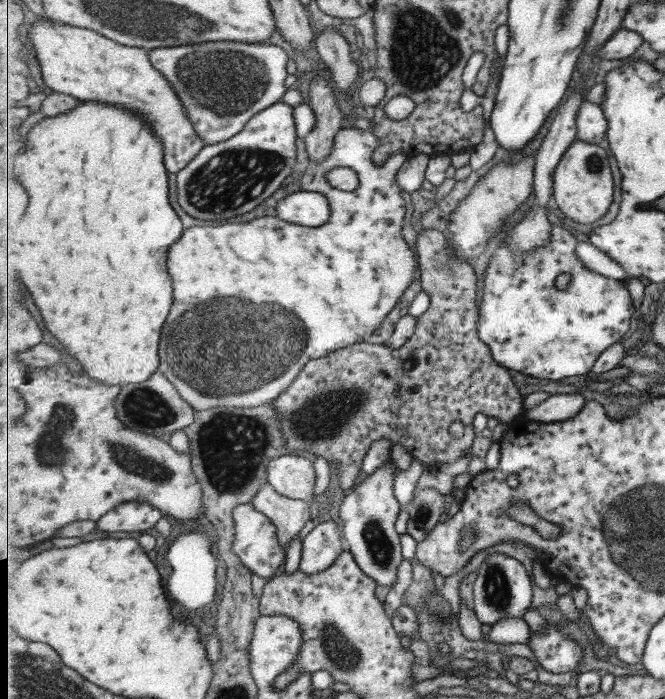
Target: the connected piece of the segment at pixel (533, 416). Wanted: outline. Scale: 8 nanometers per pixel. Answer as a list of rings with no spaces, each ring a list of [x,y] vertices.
[[[582,392],[559,394],[549,397],[545,402],[527,408],[524,415],[531,420],[545,423],[561,422],[577,416],[587,401]]]

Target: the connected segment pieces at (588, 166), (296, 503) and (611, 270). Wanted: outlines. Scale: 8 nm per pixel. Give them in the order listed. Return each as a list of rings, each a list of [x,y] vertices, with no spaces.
[[[577,139],[565,152],[554,175],[554,199],[559,209],[575,223],[593,224],[601,220],[613,204],[615,184],[605,148]]]
[[[269,483],[264,484],[260,488],[253,503],[257,509],[260,509],[262,513],[265,513],[273,521],[273,524],[276,524],[282,545],[285,544],[285,542],[289,542],[296,534],[299,534],[299,532],[305,528],[305,524],[309,522],[309,518],[311,518],[309,501],[289,498],[277,492],[275,488],[273,488],[273,485]]]
[[[591,242],[579,244],[576,248],[576,255],[580,257],[580,261],[586,268],[600,272],[603,276],[616,278],[617,280],[628,278],[628,274],[618,260],[613,260],[610,254],[607,254],[604,250],[599,250],[599,247]]]

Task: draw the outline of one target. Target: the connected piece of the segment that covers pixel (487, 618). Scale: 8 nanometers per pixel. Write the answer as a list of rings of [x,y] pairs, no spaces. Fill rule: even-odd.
[[[493,553],[481,565],[473,585],[474,612],[481,623],[497,624],[504,618],[523,618],[533,604],[532,576],[522,562],[500,553]]]

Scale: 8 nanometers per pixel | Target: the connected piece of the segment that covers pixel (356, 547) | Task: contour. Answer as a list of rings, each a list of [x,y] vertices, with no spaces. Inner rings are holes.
[[[391,460],[379,467],[373,474],[367,475],[342,500],[339,516],[343,520],[342,532],[350,551],[356,557],[357,564],[365,573],[373,577],[381,586],[393,586],[397,582],[399,564],[403,562],[401,538],[396,529],[403,505],[397,500],[395,491],[396,472],[399,464]]]

